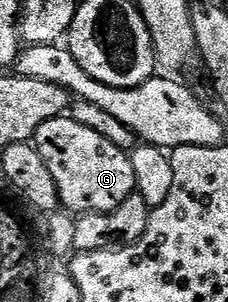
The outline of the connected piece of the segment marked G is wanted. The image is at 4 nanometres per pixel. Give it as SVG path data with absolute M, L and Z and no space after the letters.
M67 115L55 116L43 124L36 131L34 146L54 174L61 205L65 209L68 207L72 214L109 212L122 206L122 202L136 190L131 155L98 134L98 130L92 130Z

